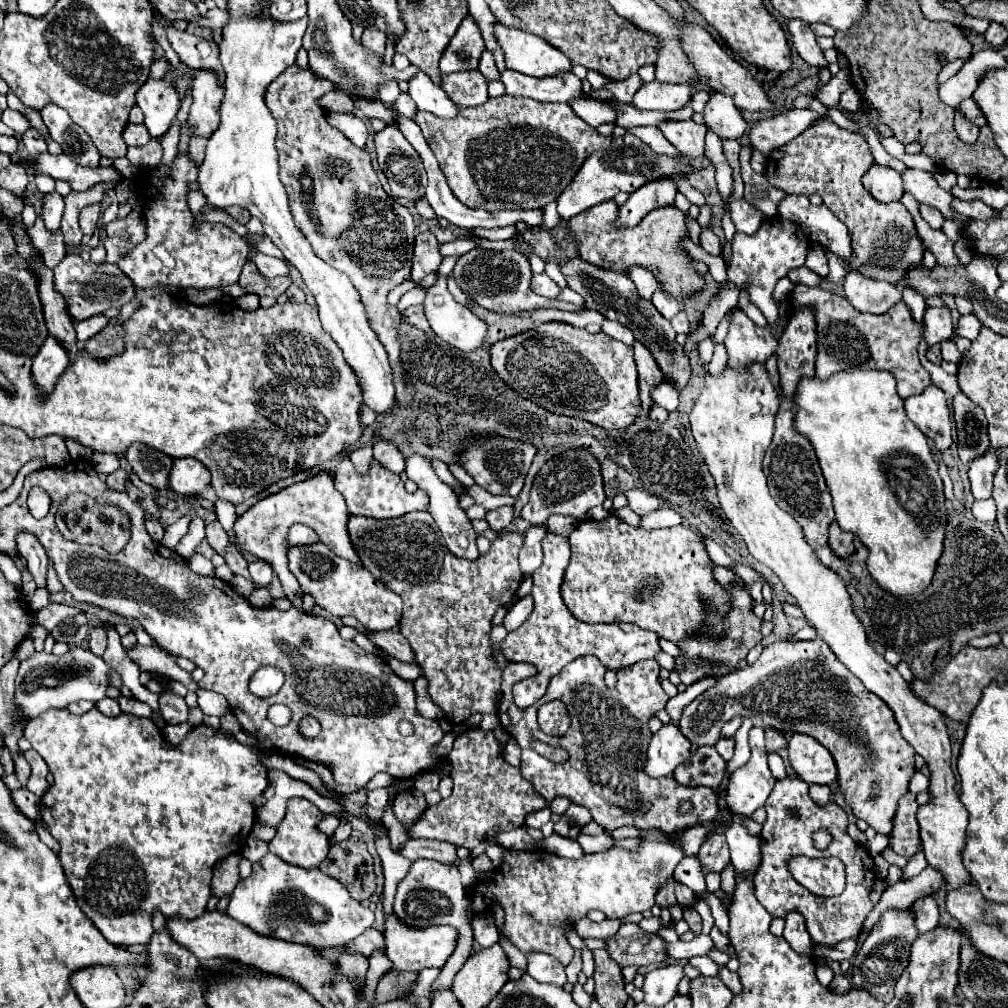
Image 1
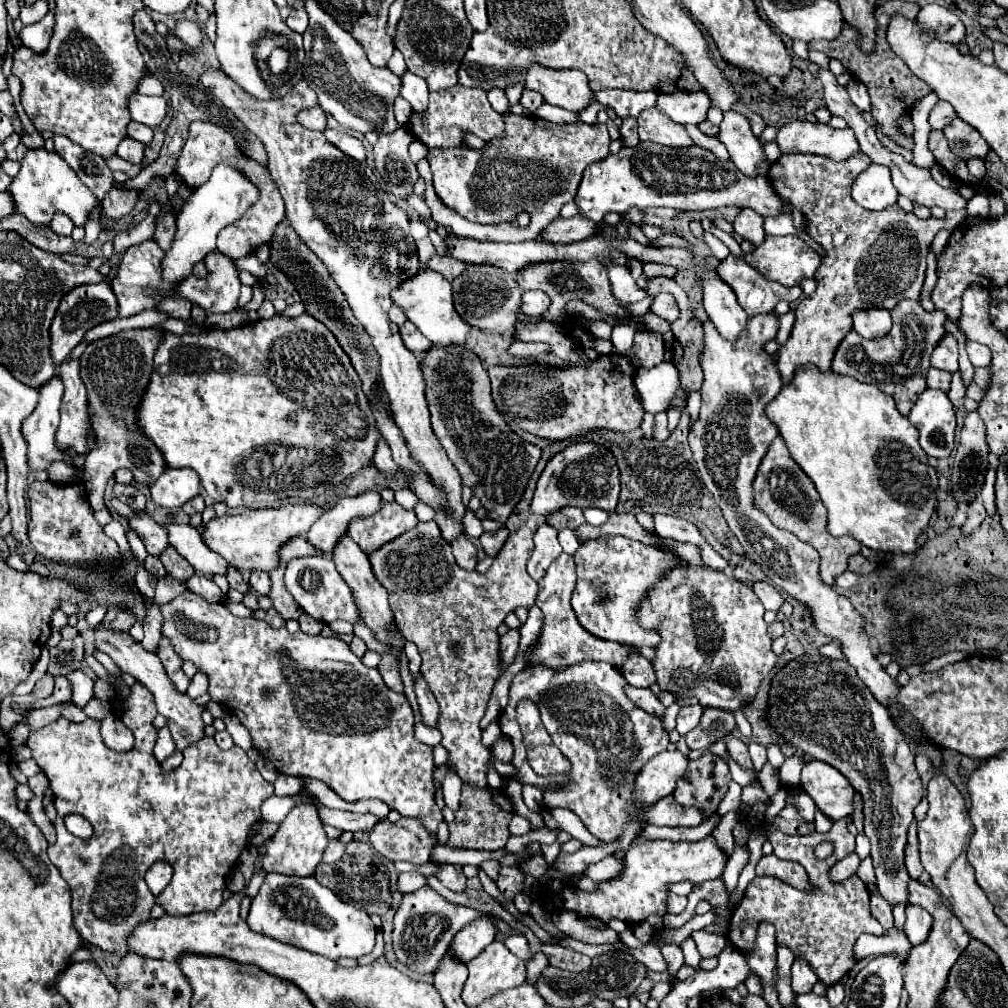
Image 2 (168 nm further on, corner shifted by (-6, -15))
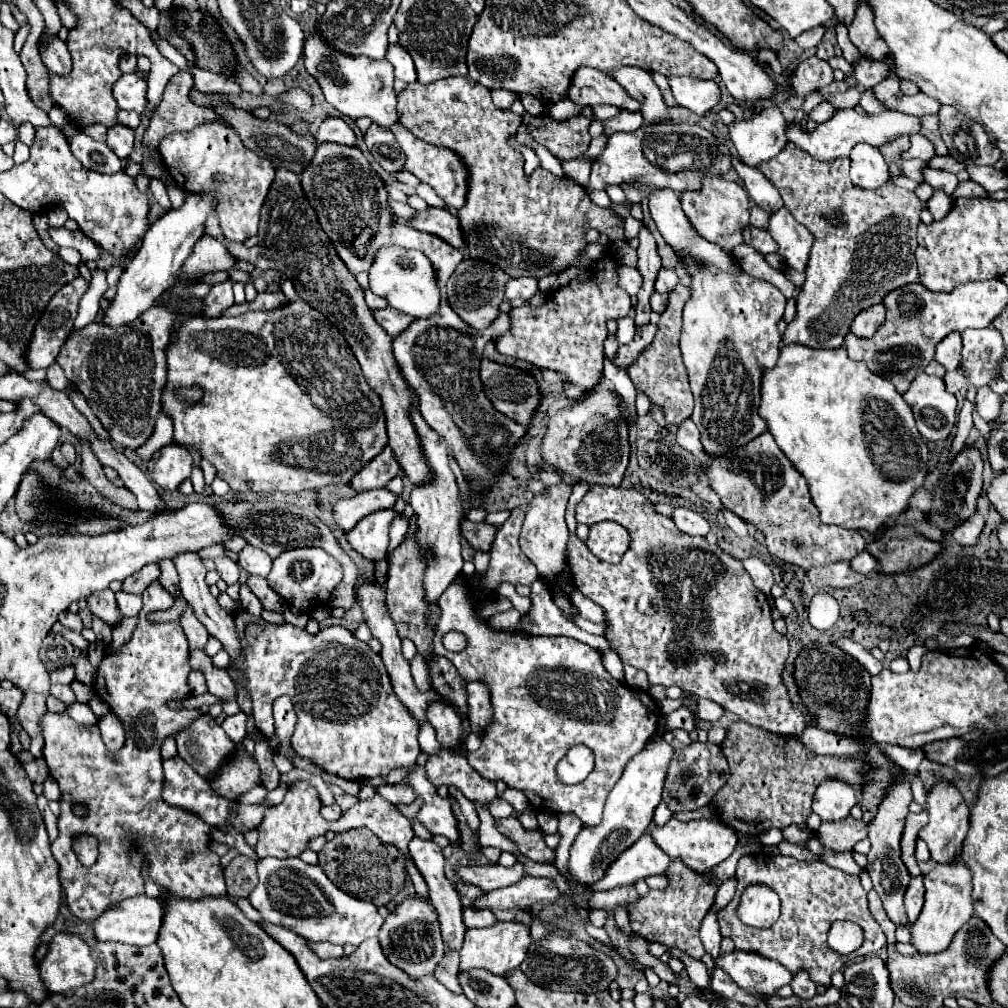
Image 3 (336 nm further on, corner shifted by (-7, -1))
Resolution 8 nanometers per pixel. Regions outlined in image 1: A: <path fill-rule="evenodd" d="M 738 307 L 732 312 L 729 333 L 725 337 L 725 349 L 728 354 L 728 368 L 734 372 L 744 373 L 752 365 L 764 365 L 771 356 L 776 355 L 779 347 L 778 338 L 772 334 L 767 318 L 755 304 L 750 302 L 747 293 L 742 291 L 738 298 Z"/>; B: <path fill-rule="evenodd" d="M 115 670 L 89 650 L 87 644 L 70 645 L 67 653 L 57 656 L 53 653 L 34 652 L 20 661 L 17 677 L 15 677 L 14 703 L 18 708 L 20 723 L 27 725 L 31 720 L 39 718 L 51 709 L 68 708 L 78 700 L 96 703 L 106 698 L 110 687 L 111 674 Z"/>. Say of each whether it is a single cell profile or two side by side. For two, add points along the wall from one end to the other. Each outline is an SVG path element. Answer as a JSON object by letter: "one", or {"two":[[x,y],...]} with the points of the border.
{"A":{"two":[[737,308],[754,323],[768,326]]},"B":"one"}

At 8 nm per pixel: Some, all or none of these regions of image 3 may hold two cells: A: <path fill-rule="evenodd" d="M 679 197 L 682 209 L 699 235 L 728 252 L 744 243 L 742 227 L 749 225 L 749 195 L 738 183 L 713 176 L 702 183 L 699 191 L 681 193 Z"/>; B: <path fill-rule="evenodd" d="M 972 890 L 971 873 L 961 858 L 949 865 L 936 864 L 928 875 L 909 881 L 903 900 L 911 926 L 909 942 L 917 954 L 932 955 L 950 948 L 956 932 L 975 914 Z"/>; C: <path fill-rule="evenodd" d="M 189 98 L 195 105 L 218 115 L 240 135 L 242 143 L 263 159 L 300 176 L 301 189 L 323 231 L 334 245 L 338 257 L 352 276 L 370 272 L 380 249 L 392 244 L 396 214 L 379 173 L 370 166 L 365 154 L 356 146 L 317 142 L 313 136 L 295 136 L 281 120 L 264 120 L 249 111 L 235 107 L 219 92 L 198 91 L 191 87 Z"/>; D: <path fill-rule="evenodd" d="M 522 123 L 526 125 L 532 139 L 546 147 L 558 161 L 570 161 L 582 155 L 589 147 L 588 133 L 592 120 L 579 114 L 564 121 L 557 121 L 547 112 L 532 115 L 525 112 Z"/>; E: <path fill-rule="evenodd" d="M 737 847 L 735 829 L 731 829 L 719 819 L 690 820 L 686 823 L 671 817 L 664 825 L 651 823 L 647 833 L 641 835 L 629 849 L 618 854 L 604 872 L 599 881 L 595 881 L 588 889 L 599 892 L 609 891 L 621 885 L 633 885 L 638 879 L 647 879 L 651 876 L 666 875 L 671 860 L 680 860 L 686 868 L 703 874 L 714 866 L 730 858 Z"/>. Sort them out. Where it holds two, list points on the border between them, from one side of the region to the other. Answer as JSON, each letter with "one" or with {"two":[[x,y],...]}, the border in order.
{"A":"one","B":{"two":[[923,876],[923,905],[917,918],[910,925]]},"C":{"two":[[318,143],[314,147],[311,161],[299,175]]},"D":"one","E":{"two":[[647,832],[653,842],[670,860]]}}

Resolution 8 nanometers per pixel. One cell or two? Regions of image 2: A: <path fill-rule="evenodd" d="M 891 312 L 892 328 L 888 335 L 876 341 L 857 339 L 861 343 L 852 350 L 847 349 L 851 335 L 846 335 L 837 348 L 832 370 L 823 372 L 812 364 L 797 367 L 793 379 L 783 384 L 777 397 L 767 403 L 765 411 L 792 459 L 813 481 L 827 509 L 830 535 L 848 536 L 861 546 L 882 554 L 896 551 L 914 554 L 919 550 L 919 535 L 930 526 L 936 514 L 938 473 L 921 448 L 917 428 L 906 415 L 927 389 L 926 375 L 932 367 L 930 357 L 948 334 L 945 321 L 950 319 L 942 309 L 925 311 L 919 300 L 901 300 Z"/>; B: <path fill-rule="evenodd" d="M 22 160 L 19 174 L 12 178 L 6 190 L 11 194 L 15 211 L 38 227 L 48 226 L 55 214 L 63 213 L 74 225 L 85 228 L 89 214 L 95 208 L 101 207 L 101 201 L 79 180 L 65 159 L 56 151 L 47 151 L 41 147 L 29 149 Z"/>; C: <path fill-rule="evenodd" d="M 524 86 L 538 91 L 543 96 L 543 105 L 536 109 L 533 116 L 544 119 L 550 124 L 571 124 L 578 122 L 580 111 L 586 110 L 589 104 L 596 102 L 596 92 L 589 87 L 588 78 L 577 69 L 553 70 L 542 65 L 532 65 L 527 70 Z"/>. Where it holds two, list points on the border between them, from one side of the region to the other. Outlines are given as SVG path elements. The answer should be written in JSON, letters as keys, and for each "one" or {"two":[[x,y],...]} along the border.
{"A":{"two":[[832,370],[849,374],[861,382],[874,384],[894,400],[896,408],[905,416]]},"B":"one","C":{"two":[[544,102],[546,101],[578,113]]}}

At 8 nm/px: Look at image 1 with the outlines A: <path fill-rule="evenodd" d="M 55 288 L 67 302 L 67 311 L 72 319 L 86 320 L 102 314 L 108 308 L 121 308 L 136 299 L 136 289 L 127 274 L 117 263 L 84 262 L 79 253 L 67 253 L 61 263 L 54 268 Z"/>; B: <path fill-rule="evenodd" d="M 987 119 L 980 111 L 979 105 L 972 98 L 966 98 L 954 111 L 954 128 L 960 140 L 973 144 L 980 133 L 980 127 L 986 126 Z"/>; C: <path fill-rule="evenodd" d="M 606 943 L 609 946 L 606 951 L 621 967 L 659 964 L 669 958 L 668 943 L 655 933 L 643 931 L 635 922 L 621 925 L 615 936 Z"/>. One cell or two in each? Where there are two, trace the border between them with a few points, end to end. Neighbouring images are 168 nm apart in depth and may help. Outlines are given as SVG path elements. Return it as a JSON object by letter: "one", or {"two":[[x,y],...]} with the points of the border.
{"A":"one","B":{"two":[[959,108],[959,111],[966,118],[979,127]]},"C":"one"}

